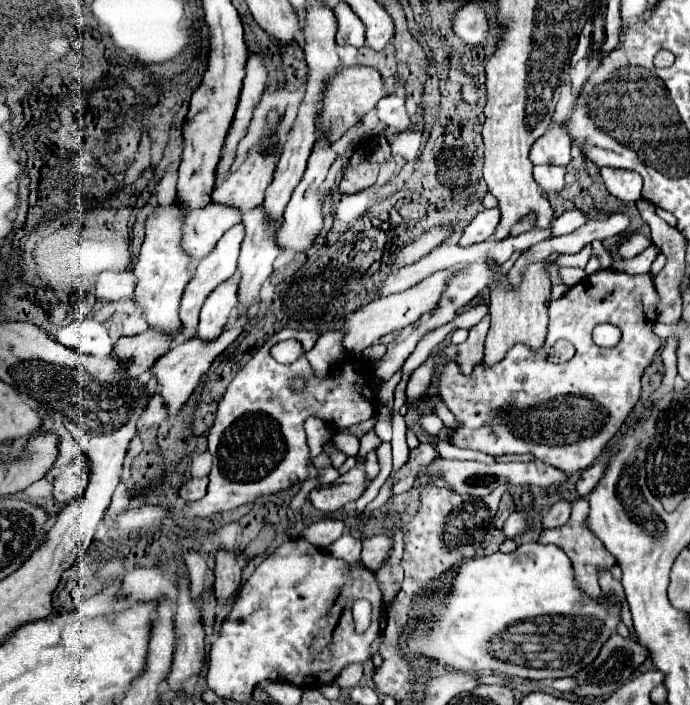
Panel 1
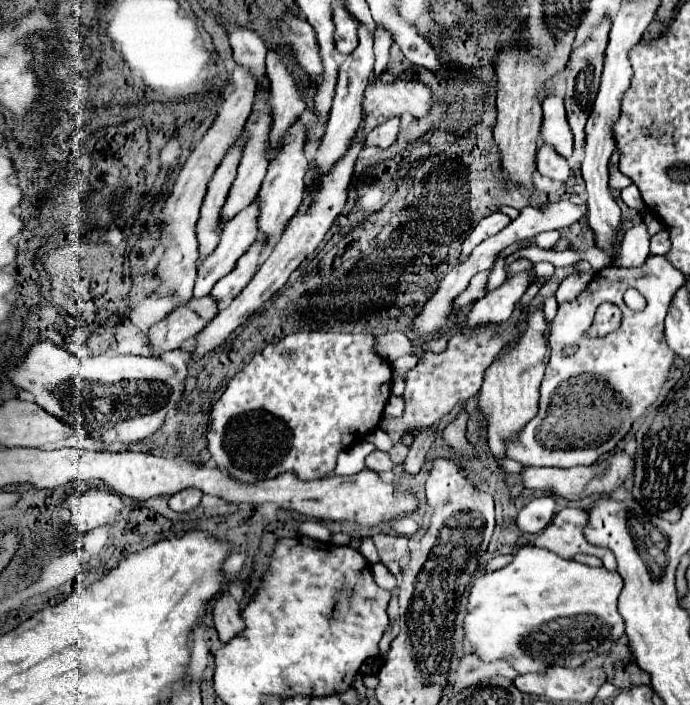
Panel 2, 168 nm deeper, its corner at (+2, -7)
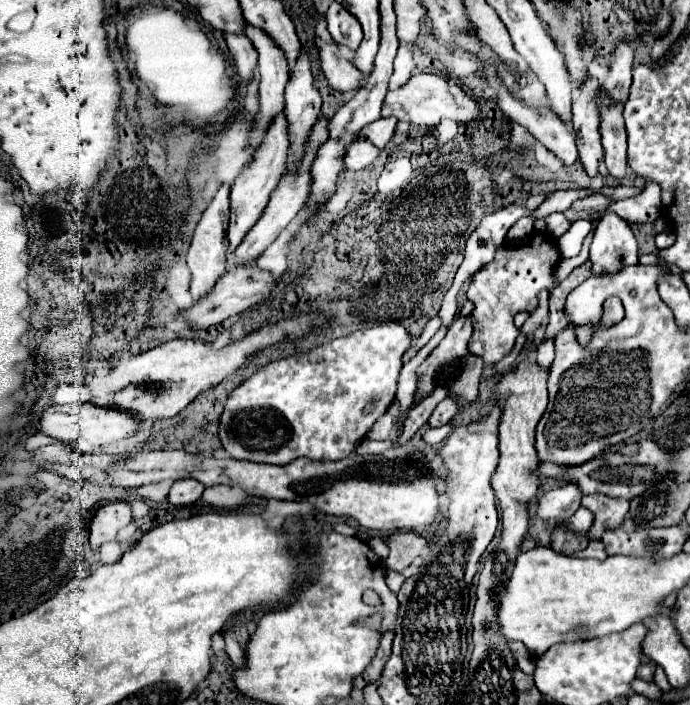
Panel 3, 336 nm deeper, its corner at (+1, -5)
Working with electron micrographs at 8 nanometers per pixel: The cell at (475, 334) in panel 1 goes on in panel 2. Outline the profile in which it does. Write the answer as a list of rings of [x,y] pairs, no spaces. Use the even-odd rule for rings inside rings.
[[[497,326],[483,328],[481,332],[473,332],[473,336],[451,336],[449,346],[441,354],[425,354],[419,364],[405,376],[405,414],[401,418],[385,416],[381,420],[381,428],[391,436],[393,450],[389,452],[395,464],[401,464],[409,452],[407,446],[401,444],[401,438],[409,434],[407,430],[417,428],[429,428],[437,420],[441,420],[445,414],[453,410],[457,402],[467,402],[481,390],[483,374],[489,368],[489,364],[497,358],[503,346],[507,346],[511,340],[518,338],[519,331],[501,332]]]

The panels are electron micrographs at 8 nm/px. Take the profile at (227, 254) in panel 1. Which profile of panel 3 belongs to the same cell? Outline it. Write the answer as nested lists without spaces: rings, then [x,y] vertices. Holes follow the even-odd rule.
[[[284,114],[276,116],[268,132],[264,134],[260,146],[254,152],[254,158],[240,170],[236,176],[232,190],[230,190],[230,226],[228,226],[228,238],[230,238],[230,250],[226,254],[232,254],[236,246],[242,242],[242,238],[252,230],[254,222],[262,216],[262,210],[266,210],[266,202],[270,200],[270,194],[274,192],[274,186],[278,186],[278,178],[282,176],[282,170],[286,170],[288,162],[288,130],[286,130],[286,118]]]

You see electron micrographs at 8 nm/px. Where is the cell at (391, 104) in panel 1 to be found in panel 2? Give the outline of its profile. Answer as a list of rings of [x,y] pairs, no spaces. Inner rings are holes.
[[[391,118],[385,124],[367,132],[365,144],[377,146],[377,148],[389,148],[397,140],[397,134],[399,134],[399,118]]]

